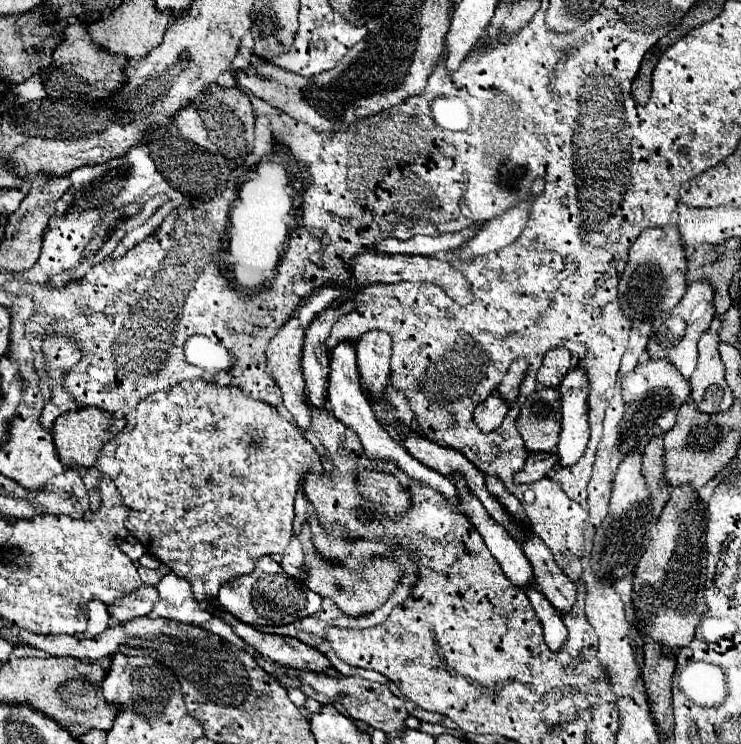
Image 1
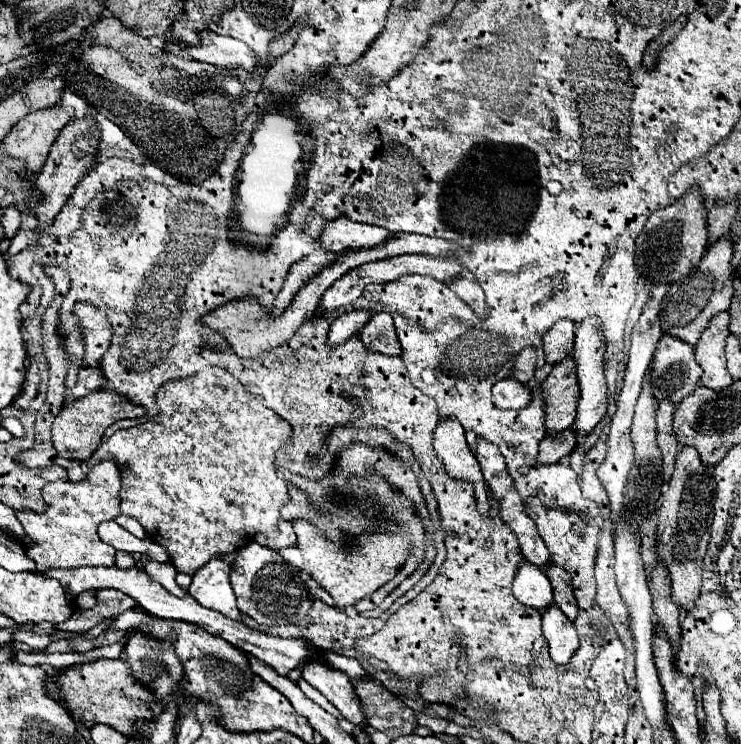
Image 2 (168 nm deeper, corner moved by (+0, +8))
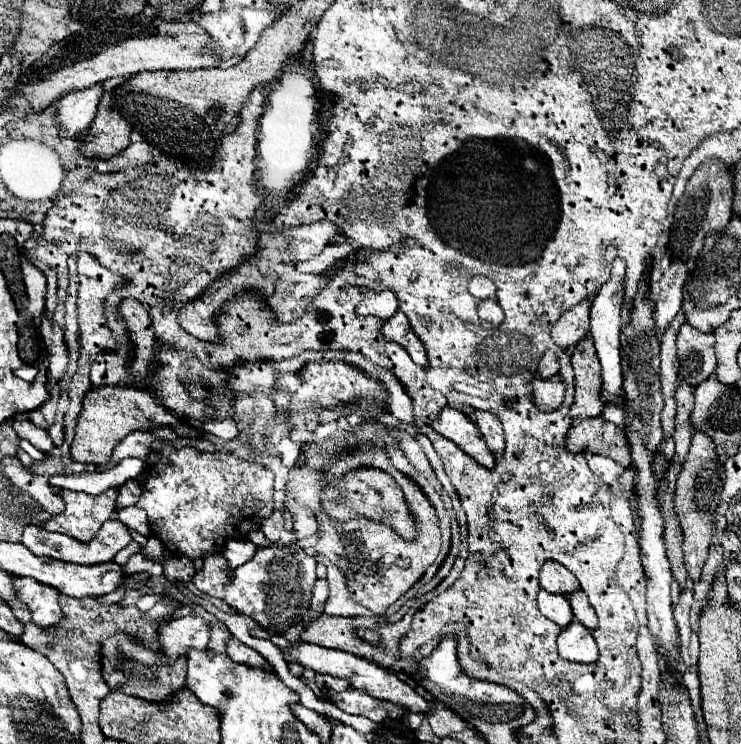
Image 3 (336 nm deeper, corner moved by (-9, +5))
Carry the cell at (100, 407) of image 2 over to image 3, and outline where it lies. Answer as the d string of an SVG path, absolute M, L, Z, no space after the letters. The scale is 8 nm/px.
M99 386L91 388L83 402L83 412L77 420L75 440L71 444L71 458L75 462L83 464L107 464L111 460L113 448L131 432L153 432L157 428L169 426L177 432L179 438L199 438L199 430L195 430L191 424L179 420L173 416L161 402L161 398L153 396L145 388L135 386Z

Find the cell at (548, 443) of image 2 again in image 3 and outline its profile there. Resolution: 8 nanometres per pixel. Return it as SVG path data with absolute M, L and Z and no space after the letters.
M585 418L585 420L575 420L573 428L569 430L567 436L567 448L571 452L593 452L593 454L603 454L619 462L621 466L631 464L631 454L629 454L629 444L625 438L625 432L621 426L607 422L605 418Z

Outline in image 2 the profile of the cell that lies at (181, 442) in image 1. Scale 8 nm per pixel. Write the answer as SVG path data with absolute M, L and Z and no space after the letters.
M206 367L206 369L198 371L196 375L190 375L188 379L168 381L162 387L158 387L154 397L156 397L156 405L158 405L158 415L156 417L148 419L142 425L130 427L130 429L118 429L112 437L106 439L108 451L114 455L116 465L120 469L120 477L122 477L122 515L128 515L128 517L134 517L136 521L140 521L140 525L148 533L148 539L166 547L174 567L180 573L188 573L188 575L194 575L214 555L228 555L228 553L238 551L240 547L250 543L258 533L276 537L278 535L280 509L290 503L290 493L288 493L286 479L278 477L278 473L276 473L278 471L276 469L276 453L292 437L292 425L288 421L284 421L280 415L276 415L272 409L258 403L252 395L248 395L244 391L244 387L240 385L240 381L236 381L228 371L224 371L220 367Z

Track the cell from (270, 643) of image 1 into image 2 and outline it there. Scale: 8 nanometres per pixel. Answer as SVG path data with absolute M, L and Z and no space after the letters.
M312 659L312 663L304 663L304 667L300 669L304 679L320 693L324 693L326 699L332 701L348 721L352 721L358 727L366 725L358 697L348 677L342 671L332 671L332 667L324 667L324 663L316 663L316 659Z

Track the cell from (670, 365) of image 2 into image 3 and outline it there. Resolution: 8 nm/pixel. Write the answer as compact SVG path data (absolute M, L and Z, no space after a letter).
M683 324L677 336L679 352L679 378L691 386L707 380L715 370L715 336L713 332L701 332L689 324Z

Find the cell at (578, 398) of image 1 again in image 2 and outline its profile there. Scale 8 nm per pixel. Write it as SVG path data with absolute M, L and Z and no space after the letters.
M594 319L584 321L576 329L576 341L574 341L574 353L572 359L576 359L576 379L580 385L580 399L576 409L576 419L572 423L572 431L576 435L588 435L598 425L598 421L606 413L606 379L604 379L604 343L600 337L600 331L596 327Z

